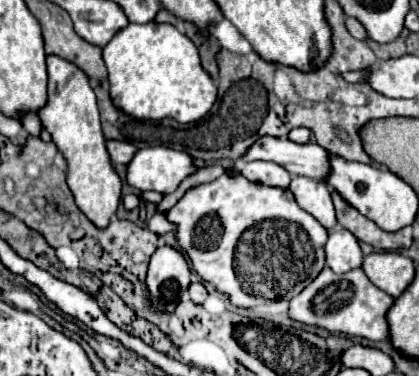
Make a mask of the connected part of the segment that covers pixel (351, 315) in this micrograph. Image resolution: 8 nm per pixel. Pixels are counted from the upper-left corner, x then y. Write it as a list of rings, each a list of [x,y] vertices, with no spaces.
[[[326,266],[298,296],[290,300],[288,316],[306,326],[324,328],[332,334],[344,334],[348,338],[386,340],[388,338],[386,312],[392,306],[392,302],[394,298],[376,288],[360,268],[338,276]]]

